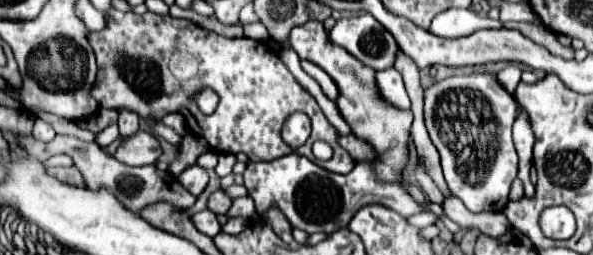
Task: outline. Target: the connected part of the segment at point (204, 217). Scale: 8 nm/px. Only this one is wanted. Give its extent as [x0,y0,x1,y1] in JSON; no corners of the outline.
[191,209,221,237]

